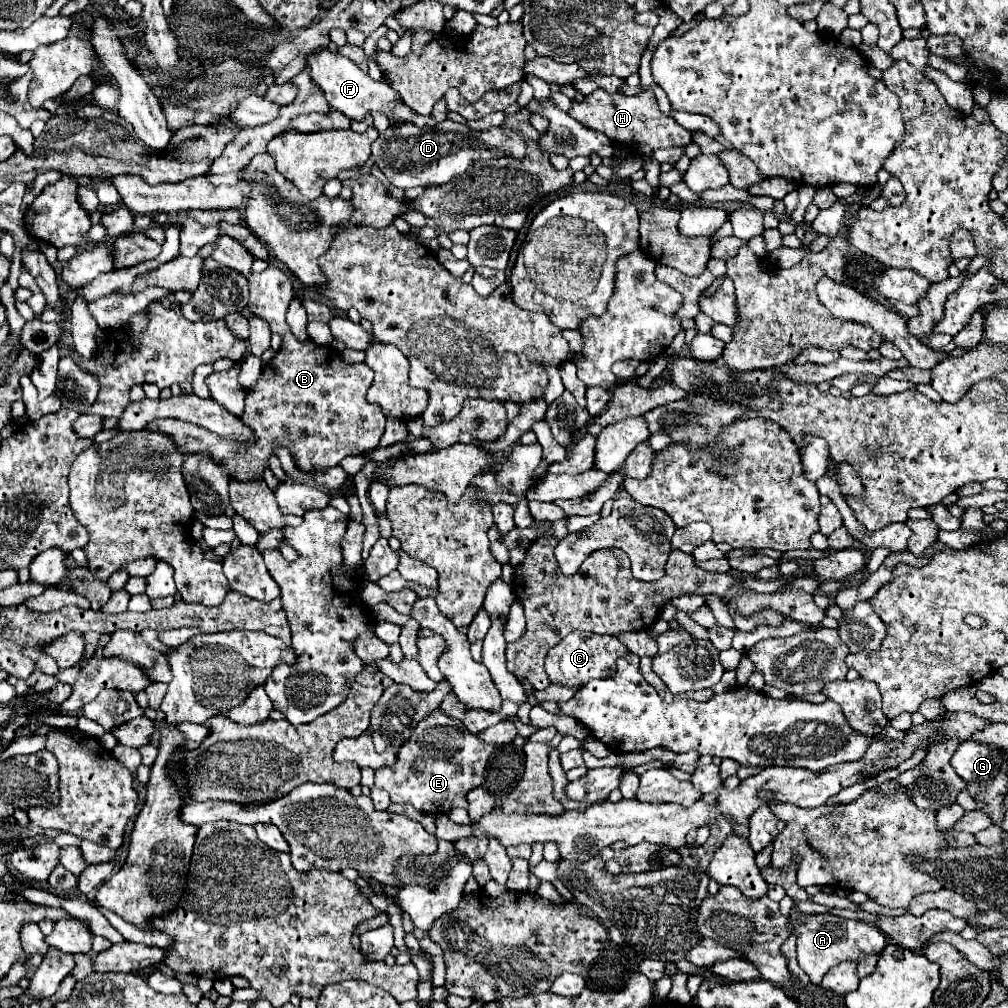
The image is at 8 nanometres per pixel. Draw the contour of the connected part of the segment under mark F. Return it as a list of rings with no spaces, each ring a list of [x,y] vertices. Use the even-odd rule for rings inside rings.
[[[326,46],[320,48],[316,54],[308,56],[308,66],[314,84],[318,84],[326,92],[326,100],[334,110],[340,110],[352,120],[364,120],[366,114],[382,112],[388,116],[390,122],[410,122],[416,112],[400,100],[396,90],[392,90],[386,82],[372,80],[368,74],[364,74],[352,60],[340,56],[338,52],[330,52]]]

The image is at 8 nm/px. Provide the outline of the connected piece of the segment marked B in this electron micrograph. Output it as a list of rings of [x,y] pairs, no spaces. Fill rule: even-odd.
[[[270,266],[260,274],[252,274],[248,280],[250,280],[250,302],[248,302],[250,312],[266,320],[272,332],[282,334],[282,350],[278,350],[276,356],[264,366],[256,388],[252,388],[250,394],[246,396],[246,410],[244,410],[242,422],[254,432],[254,440],[250,440],[250,444],[238,444],[238,440],[222,440],[220,436],[206,432],[206,428],[190,424],[186,420],[178,420],[178,418],[150,422],[148,428],[150,430],[158,428],[170,434],[184,454],[190,454],[190,452],[208,454],[216,464],[222,464],[222,468],[226,468],[228,476],[234,476],[236,480],[264,480],[264,470],[270,466],[268,460],[270,456],[276,454],[274,448],[278,448],[278,444],[286,446],[292,452],[296,466],[306,472],[312,472],[316,466],[320,468],[330,468],[330,464],[338,466],[342,458],[348,454],[368,454],[376,450],[380,436],[384,434],[386,416],[382,414],[378,406],[366,402],[366,390],[372,384],[374,372],[370,372],[370,368],[364,362],[344,364],[340,360],[338,350],[334,350],[332,346],[318,346],[312,340],[298,342],[292,336],[286,324],[286,310],[288,310],[290,300],[294,298],[294,288],[292,288],[292,280],[288,278],[284,270]]]

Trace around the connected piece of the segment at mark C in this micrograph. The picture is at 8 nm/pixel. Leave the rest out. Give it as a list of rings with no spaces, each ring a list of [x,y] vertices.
[[[570,632],[560,644],[556,644],[546,656],[546,674],[552,684],[580,688],[594,678],[610,678],[616,672],[616,660],[627,654],[626,646],[614,636],[600,636],[590,632]]]

